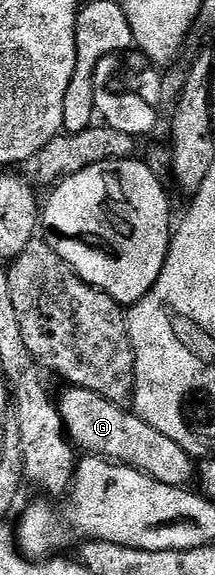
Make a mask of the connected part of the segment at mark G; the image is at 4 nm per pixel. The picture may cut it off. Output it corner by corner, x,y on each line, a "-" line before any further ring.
66,387
62,397
60,393
60,408
66,430
79,450
131,465
168,487
184,489
195,484
196,461
191,453
129,408
77,387

